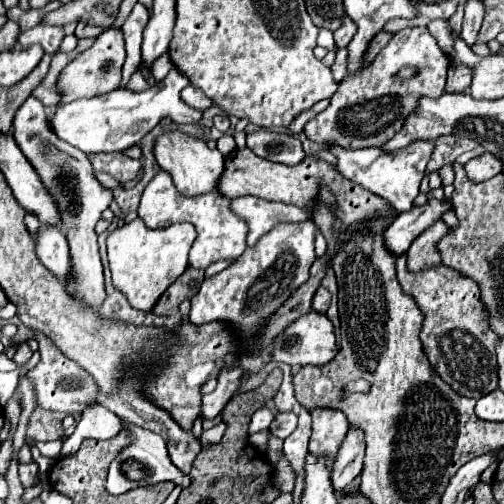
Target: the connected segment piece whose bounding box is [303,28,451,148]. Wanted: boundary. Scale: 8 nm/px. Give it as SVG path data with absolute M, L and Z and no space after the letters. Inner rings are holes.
M405 28L393 36L393 40L377 54L377 58L361 72L347 76L339 82L337 92L331 96L329 106L305 124L307 138L315 142L337 142L345 148L383 146L405 124L405 118L417 108L421 96L439 98L445 90L447 70L451 60L439 48L437 40L427 28ZM415 66L419 74L411 80L395 80L397 70Z

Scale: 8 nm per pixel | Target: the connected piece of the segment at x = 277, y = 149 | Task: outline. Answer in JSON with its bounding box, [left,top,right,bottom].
[247,130,305,166]

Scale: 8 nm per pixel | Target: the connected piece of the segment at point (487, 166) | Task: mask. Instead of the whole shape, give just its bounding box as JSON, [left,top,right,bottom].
[463,152,503,182]

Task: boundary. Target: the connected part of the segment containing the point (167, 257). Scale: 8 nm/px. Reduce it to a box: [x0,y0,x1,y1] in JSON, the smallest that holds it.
[107,218,195,312]

